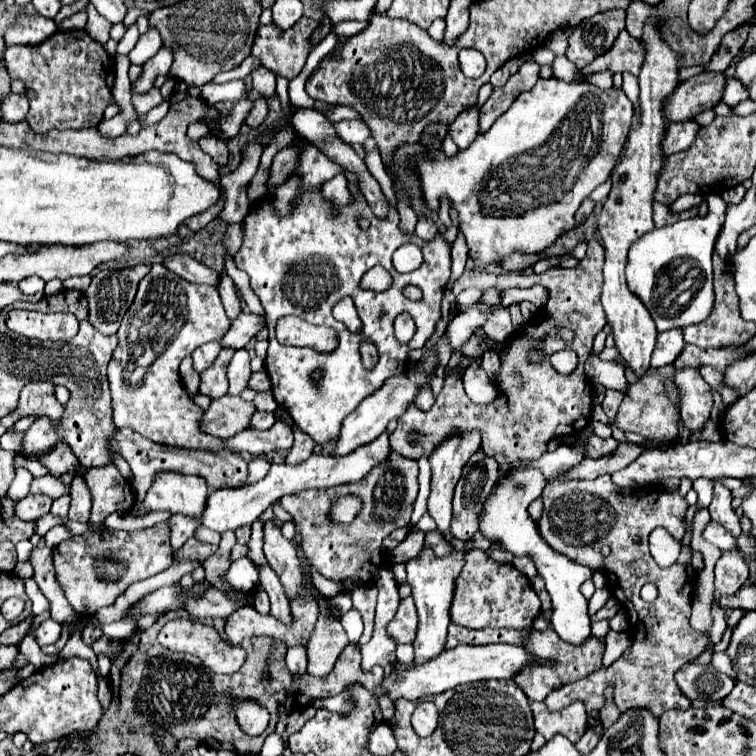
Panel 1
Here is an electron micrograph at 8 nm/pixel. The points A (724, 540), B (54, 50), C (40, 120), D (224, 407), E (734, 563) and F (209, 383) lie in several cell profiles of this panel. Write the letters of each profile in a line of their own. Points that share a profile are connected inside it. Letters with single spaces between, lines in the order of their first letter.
A
B C
D
E
F

